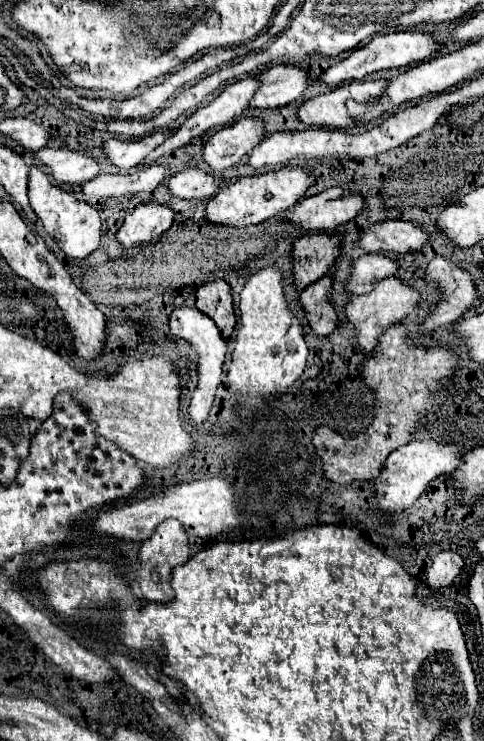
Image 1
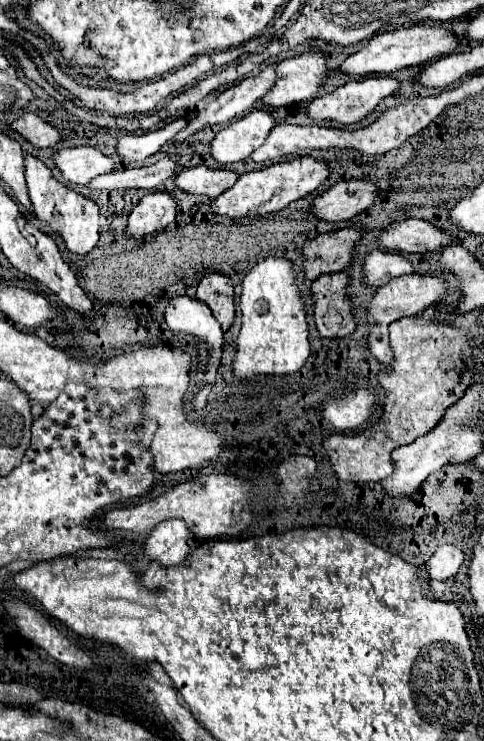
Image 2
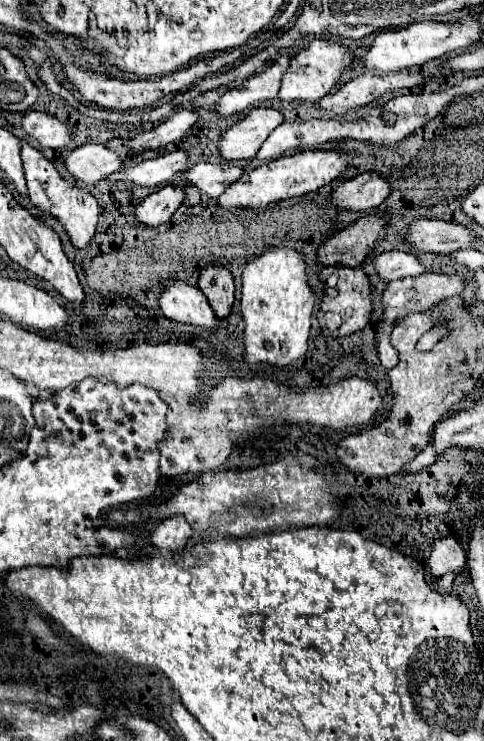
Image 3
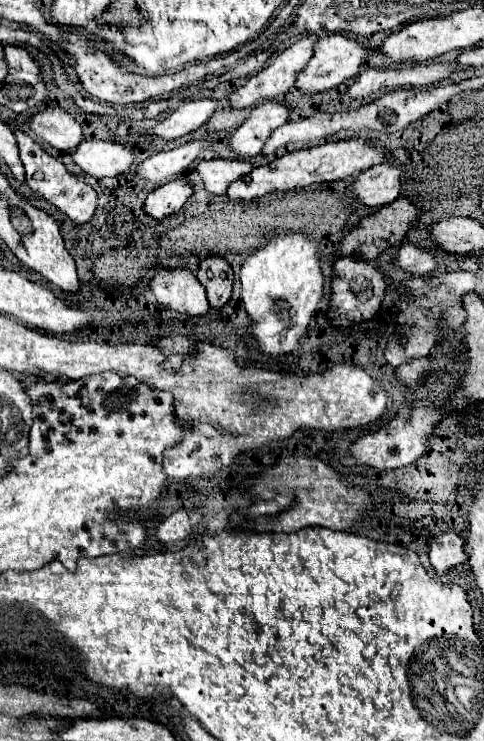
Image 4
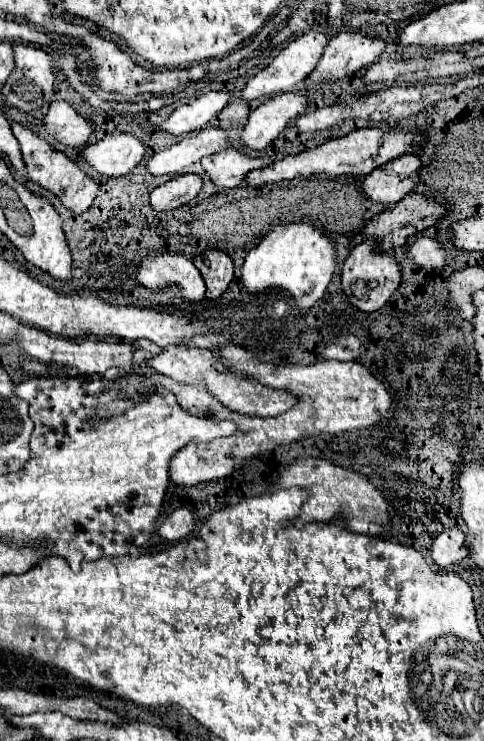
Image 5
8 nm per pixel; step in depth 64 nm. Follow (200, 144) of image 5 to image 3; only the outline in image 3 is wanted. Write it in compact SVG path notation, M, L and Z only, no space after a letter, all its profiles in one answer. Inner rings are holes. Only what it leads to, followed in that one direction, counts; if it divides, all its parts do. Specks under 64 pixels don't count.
M174 150L166 152L158 158L152 160L142 160L136 166L122 168L110 176L106 176L102 182L114 184L114 182L132 182L138 186L162 186L168 180L172 180L178 172L186 170L186 152L184 150Z

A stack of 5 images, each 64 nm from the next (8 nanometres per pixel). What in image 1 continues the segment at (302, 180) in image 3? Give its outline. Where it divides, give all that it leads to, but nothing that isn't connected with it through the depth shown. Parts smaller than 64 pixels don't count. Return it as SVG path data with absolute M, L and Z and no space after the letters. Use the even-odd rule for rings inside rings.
M282 168L276 172L268 172L262 176L248 176L240 178L228 188L222 188L214 198L208 200L204 218L212 224L231 225L234 227L245 227L250 224L260 224L274 214L288 210L304 196L304 192L314 184L312 172L304 168Z

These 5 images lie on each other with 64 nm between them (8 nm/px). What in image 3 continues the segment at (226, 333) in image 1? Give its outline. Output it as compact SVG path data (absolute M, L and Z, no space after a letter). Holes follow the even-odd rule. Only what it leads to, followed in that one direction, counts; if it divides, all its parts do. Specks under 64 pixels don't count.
M208 266L198 280L198 288L208 298L214 314L222 320L230 316L234 304L234 282L232 274L220 266Z

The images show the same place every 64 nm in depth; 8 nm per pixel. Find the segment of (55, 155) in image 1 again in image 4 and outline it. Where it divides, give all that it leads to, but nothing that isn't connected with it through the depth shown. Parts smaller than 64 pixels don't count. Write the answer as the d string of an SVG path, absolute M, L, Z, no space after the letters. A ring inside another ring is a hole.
M84 140L72 152L72 160L76 166L82 168L84 174L100 180L130 172L134 164L134 154L134 146L104 140Z

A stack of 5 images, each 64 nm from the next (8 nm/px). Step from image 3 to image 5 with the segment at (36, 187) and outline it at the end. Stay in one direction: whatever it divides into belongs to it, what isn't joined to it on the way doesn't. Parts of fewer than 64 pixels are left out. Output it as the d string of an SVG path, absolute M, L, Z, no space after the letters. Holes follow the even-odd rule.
M12 124L12 132L16 136L16 140L20 142L20 150L22 150L22 160L26 164L26 172L28 178L32 182L36 182L38 186L46 188L52 196L56 196L64 208L72 210L74 214L84 214L86 210L90 210L90 206L94 204L98 186L92 178L88 178L78 164L72 164L70 158L66 158L62 152L56 152L44 138L38 138L32 130L20 126L20 124Z

